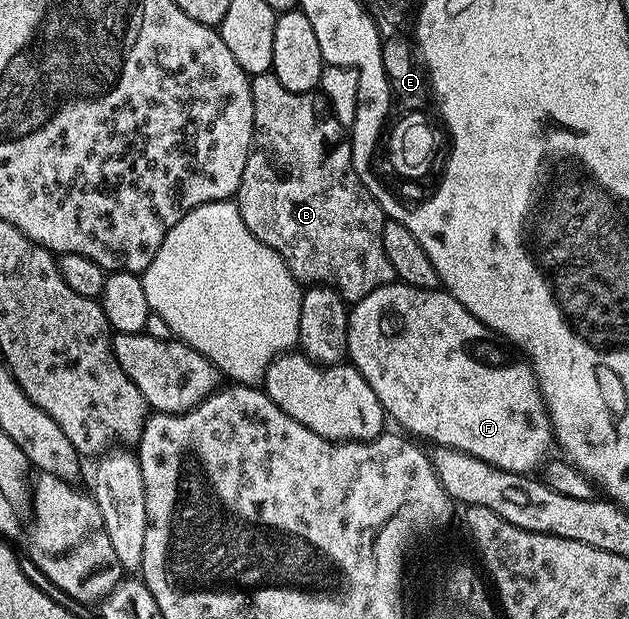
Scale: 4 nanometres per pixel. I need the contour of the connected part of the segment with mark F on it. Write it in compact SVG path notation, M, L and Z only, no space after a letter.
M400 283L384 285L375 291L371 291L362 301L356 302L349 310L347 347L349 348L348 360L361 372L363 379L367 379L367 383L371 383L371 391L375 391L375 395L379 395L379 403L384 407L386 414L392 420L394 417L402 425L400 428L406 434L412 435L422 442L434 441L434 446L442 449L457 449L460 453L478 457L479 460L493 465L496 469L522 475L532 474L534 472L532 469L539 468L544 463L549 448L552 447L553 443L555 445L554 423L550 417L545 396L541 392L541 382L537 380L532 365L520 356L518 356L519 358L513 357L512 351L514 352L514 350L498 334L487 328L482 321L475 319L475 315L471 315L471 311L467 311L467 307L463 307L463 303L459 303L448 291L416 289L410 285Z

